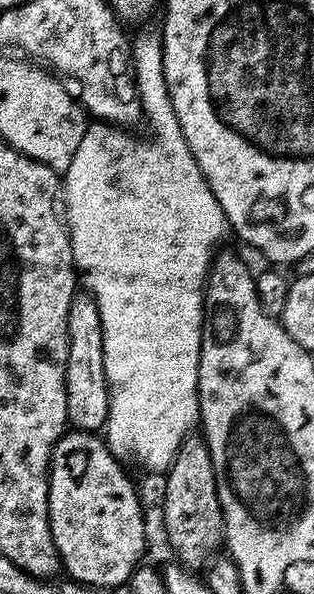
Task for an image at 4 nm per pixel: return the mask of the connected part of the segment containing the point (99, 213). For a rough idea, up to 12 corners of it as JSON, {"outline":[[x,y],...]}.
{"outline":[[160,33],[150,142],[100,120],[63,171],[103,320],[113,457],[168,471],[199,422],[205,287],[231,227]]}

